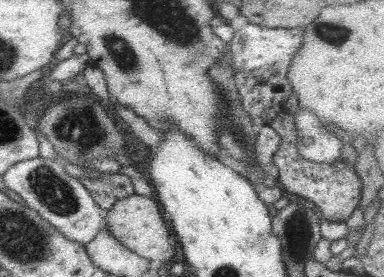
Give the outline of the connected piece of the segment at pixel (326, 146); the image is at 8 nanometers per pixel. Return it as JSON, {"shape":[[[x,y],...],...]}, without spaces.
{"shape":[[[298,106],[292,119],[298,131],[298,154],[304,160],[330,164],[341,158],[342,140],[326,131],[316,116]]]}

